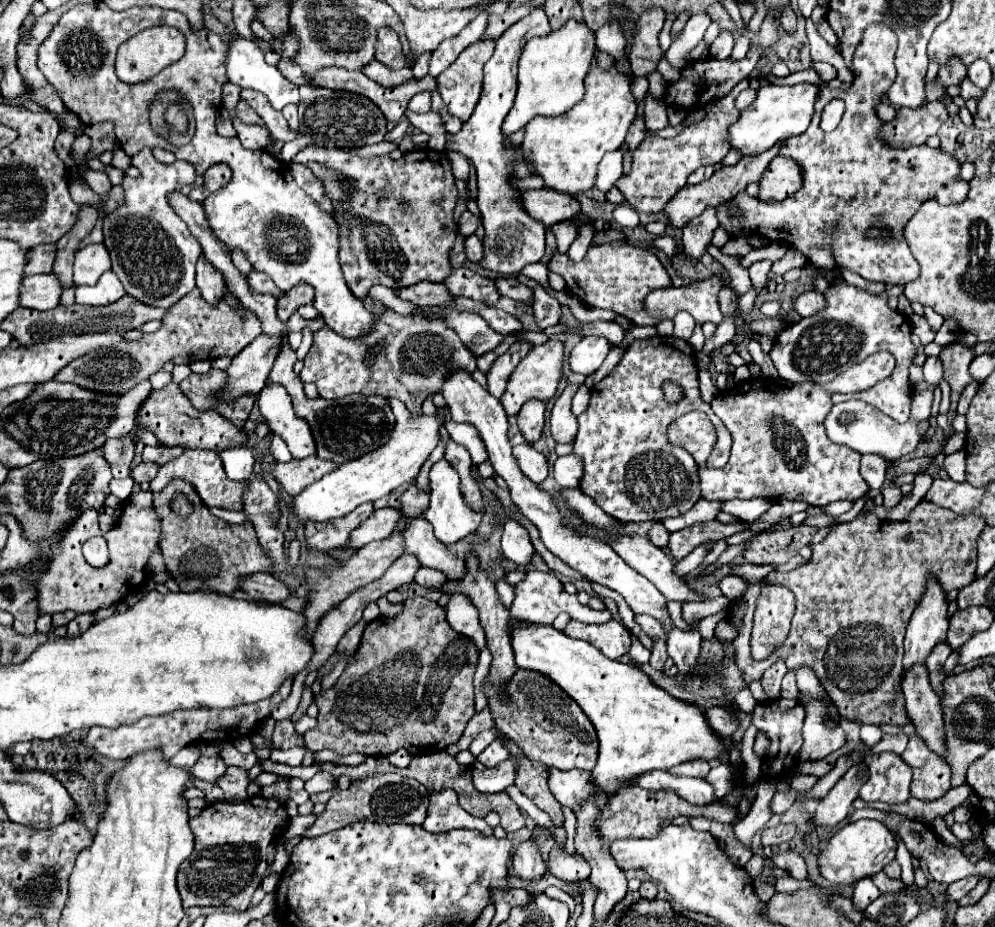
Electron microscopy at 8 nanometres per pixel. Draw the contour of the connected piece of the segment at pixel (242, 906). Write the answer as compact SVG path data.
M246 798L244 802L212 802L198 816L190 818L190 828L194 832L194 852L178 868L178 892L182 896L182 906L228 906L234 910L246 910L250 906L254 890L266 876L266 848L272 840L280 838L288 826L288 814L282 802L266 798Z

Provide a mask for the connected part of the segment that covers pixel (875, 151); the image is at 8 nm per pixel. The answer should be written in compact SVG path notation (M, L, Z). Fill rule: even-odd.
M872 24L864 30L852 59L856 70L852 88L846 92L820 84L820 96L816 100L816 112L810 128L800 136L788 138L780 146L780 154L796 160L804 172L802 188L788 196L788 200L776 204L764 204L745 191L740 192L732 198L732 204L742 210L742 218L732 218L728 214L728 206L720 204L718 220L730 236L738 238L758 232L770 242L786 242L794 246L818 268L848 268L870 282L904 286L920 276L920 266L912 258L912 252L902 236L904 226L924 200L934 198L940 204L954 204L966 199L970 186L958 176L960 164L944 150L930 146L898 150L876 138L882 120L874 114L874 106L896 78L896 44L896 34L884 24ZM832 98L842 98L846 102L846 112L838 128L826 134L818 128L818 124L822 108ZM872 226L890 228L892 238L864 238L862 234Z

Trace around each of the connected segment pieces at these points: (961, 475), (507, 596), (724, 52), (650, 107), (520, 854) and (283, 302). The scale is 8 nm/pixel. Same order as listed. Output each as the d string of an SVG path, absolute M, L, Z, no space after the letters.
M960 450L948 455L943 463L943 467L949 477L955 482L966 481L966 451Z
M502 576L502 578L498 578L498 580L496 580L496 590L498 590L498 594L500 594L500 598L502 598L504 606L506 606L506 608L510 608L510 604L512 604L512 600L514 600L516 592L514 592L514 586L506 582L506 576Z
M727 31L719 34L715 41L710 46L710 56L719 60L724 60L731 55L735 40Z
M646 92L646 106L644 106L644 120L648 130L662 130L668 126L666 116L666 104L662 104L658 98L654 98L650 92Z
M524 840L514 848L512 854L514 870L524 880L538 880L546 872L546 864L532 840Z
M298 284L296 288L284 292L282 298L278 298L278 318L288 320L302 304L312 304L312 300L312 288L308 288L308 284Z

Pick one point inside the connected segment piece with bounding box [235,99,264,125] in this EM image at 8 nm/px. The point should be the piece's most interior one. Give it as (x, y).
(243, 111)

